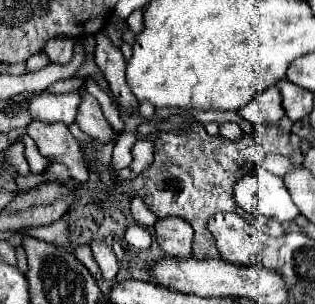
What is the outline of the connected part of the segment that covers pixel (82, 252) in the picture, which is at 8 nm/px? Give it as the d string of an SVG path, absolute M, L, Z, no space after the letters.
M79 244L79 248L75 248L75 256L89 268L89 272L93 274L95 280L101 278L101 270L99 270L97 262L93 260L93 256L91 256L91 248L89 248L87 244Z

